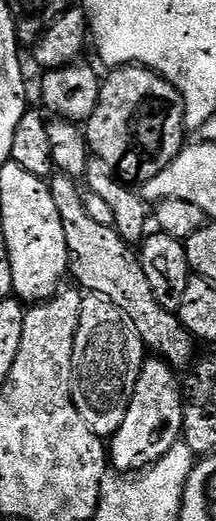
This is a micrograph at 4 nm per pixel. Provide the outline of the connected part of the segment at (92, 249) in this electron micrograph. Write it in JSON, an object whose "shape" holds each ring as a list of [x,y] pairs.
{"shape":[[[55,174],[50,177],[53,203],[61,214],[61,226],[65,226],[65,242],[71,255],[69,276],[84,293],[93,296],[104,296],[117,306],[133,322],[137,334],[141,338],[144,349],[164,360],[170,368],[186,370],[196,359],[197,341],[185,330],[176,313],[165,310],[157,298],[153,298],[153,290],[145,279],[145,270],[139,261],[138,251],[125,243],[119,233],[109,226],[101,226],[101,222],[93,222],[89,214],[85,214],[83,192],[77,185],[76,177]]]}

